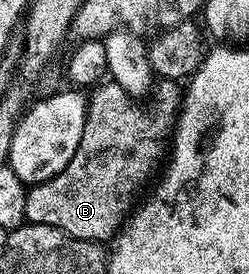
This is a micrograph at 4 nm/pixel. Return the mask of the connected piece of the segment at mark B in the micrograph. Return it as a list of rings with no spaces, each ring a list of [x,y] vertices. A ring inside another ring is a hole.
[[[161,79],[154,92],[156,105],[152,116],[143,112],[136,105],[139,103],[117,84],[101,82],[91,92],[87,97],[82,142],[78,142],[74,158],[54,178],[28,188],[24,219],[30,224],[60,228],[83,240],[104,242],[108,235],[119,233],[129,219],[134,208],[132,196],[143,190],[152,175],[157,175],[166,156],[165,145],[163,148],[160,140],[167,141],[173,131],[182,107],[182,88],[177,81]]]

